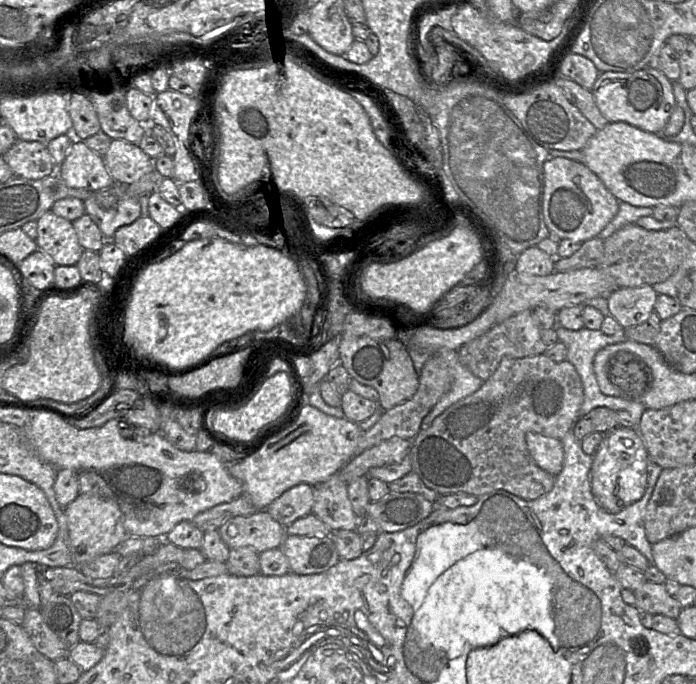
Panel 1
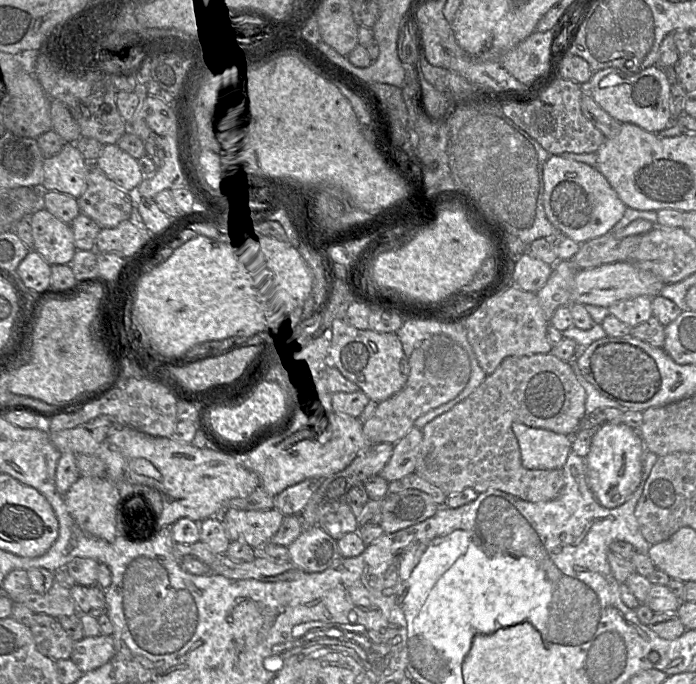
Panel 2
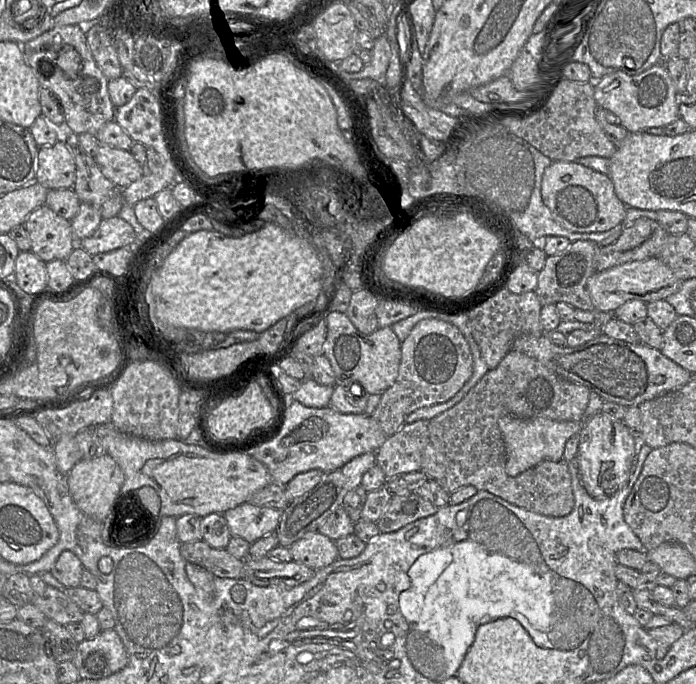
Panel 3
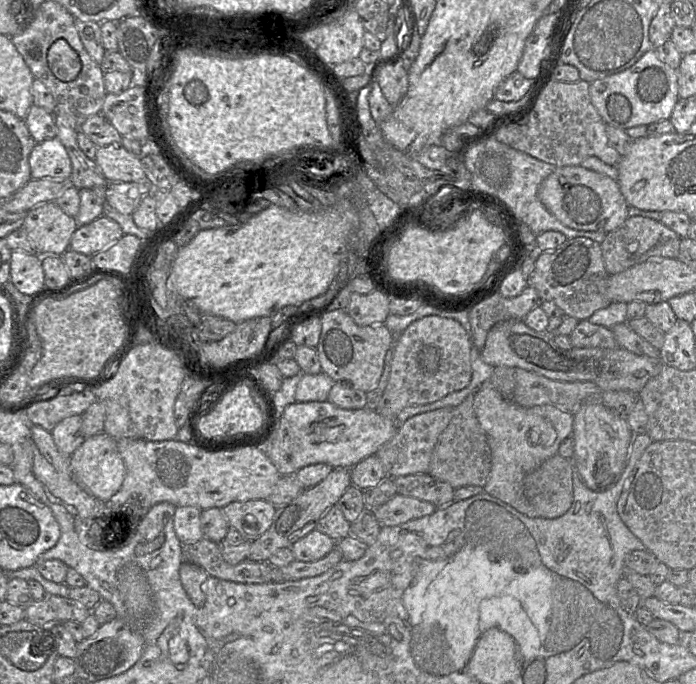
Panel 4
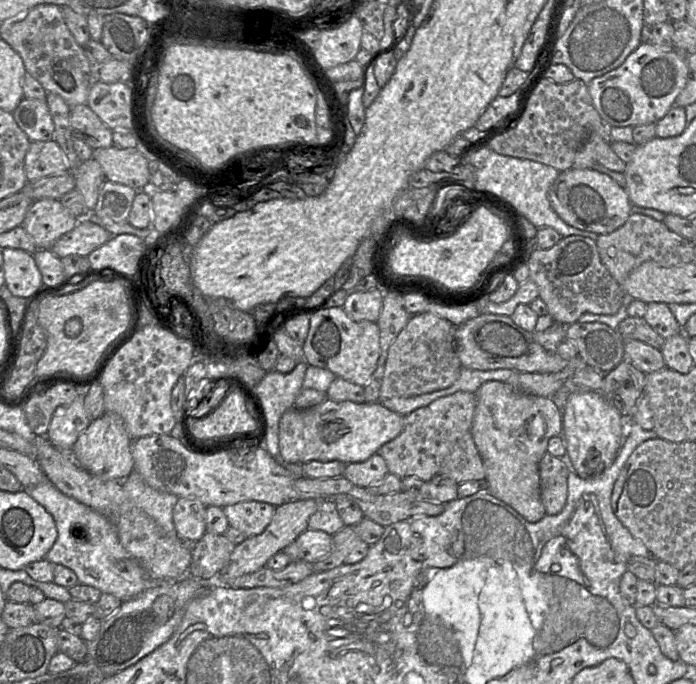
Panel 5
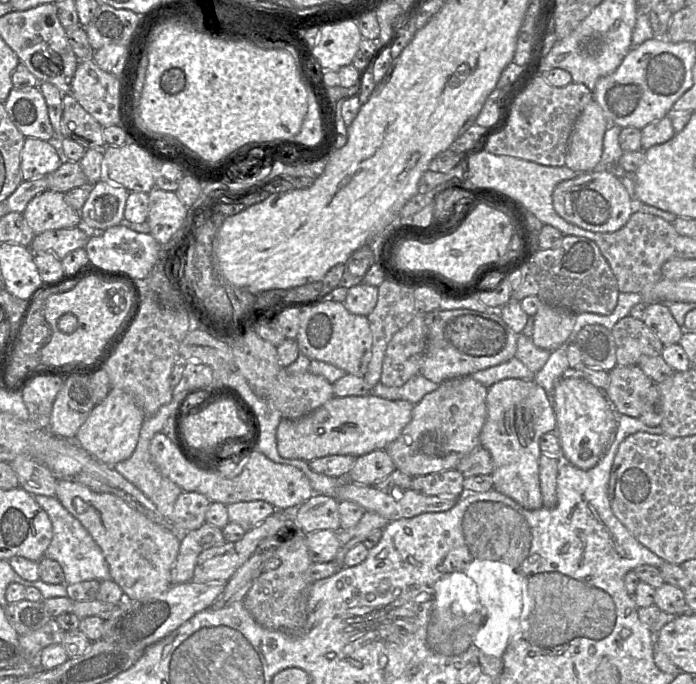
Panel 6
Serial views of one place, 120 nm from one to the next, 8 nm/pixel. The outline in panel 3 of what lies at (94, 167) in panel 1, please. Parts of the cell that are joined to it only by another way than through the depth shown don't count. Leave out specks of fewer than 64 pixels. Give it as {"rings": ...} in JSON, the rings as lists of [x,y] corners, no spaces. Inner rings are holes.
{"rings":[[[61,132],[61,139],[55,144],[38,149],[36,181],[48,190],[56,190],[72,189],[75,179],[75,160]]]}

